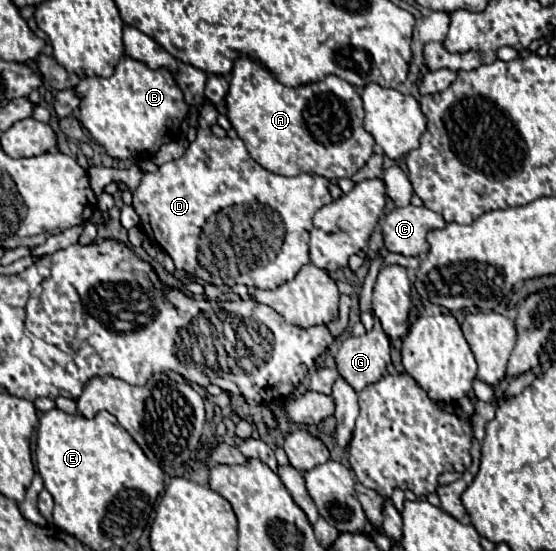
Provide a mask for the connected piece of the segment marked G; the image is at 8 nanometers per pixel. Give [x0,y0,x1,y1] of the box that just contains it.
[336,321,390,391]

